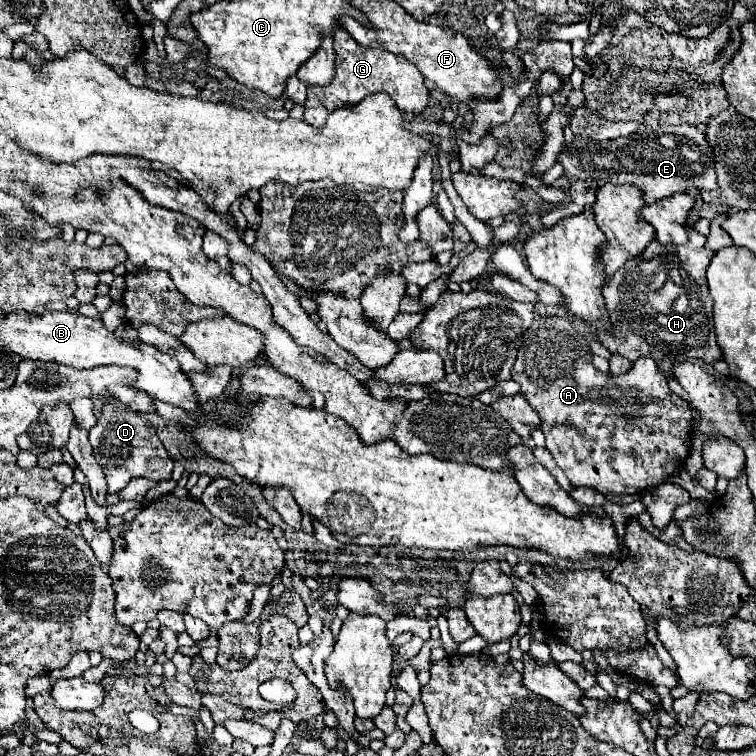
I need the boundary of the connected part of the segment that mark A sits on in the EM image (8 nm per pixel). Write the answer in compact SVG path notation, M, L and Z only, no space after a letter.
M538 317L532 321L530 329L526 331L524 335L524 343L522 347L518 349L518 357L516 357L516 363L512 367L512 379L520 383L520 393L524 395L524 399L530 403L530 407L540 415L540 429L542 433L546 435L546 449L552 453L554 461L558 463L558 467L566 473L568 481L574 485L574 487L590 487L590 489L596 489L598 493L636 493L638 489L644 489L652 483L662 483L664 479L668 479L672 473L676 473L676 467L680 467L680 463L686 461L688 457L688 449L690 449L690 435L688 435L688 427L690 427L690 407L686 401L682 401L678 395L670 393L664 401L660 399L650 399L646 397L644 393L640 393L638 389L624 389L624 387L618 387L616 381L610 377L610 375L604 375L600 373L594 365L592 365L592 353L590 353L590 347L588 347L588 341L584 339L584 335L580 335L576 331L576 327L562 319L562 317Z

